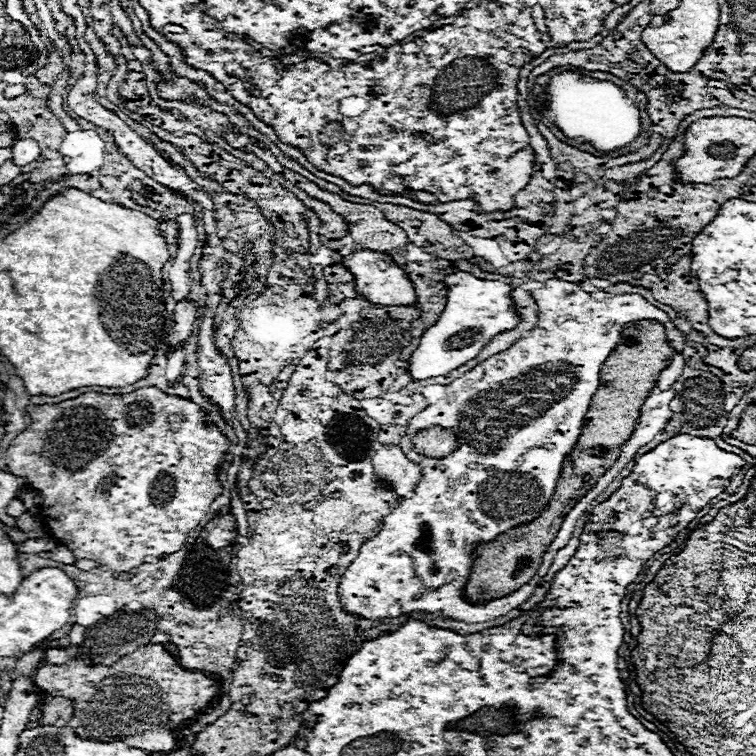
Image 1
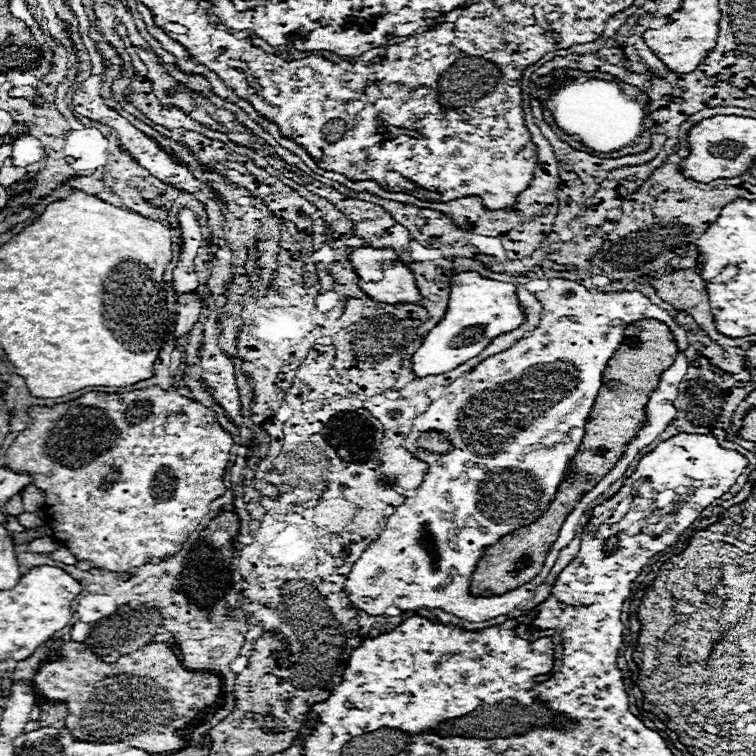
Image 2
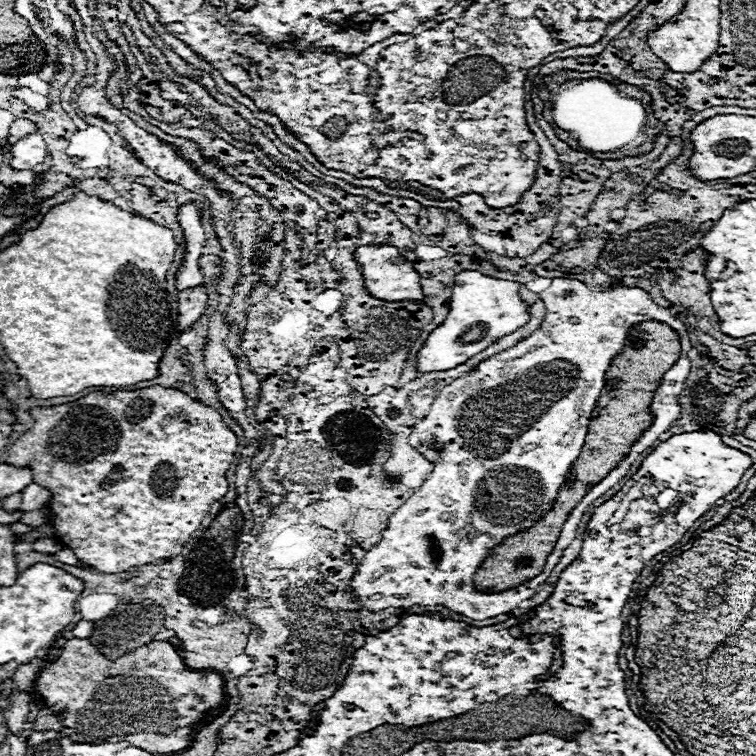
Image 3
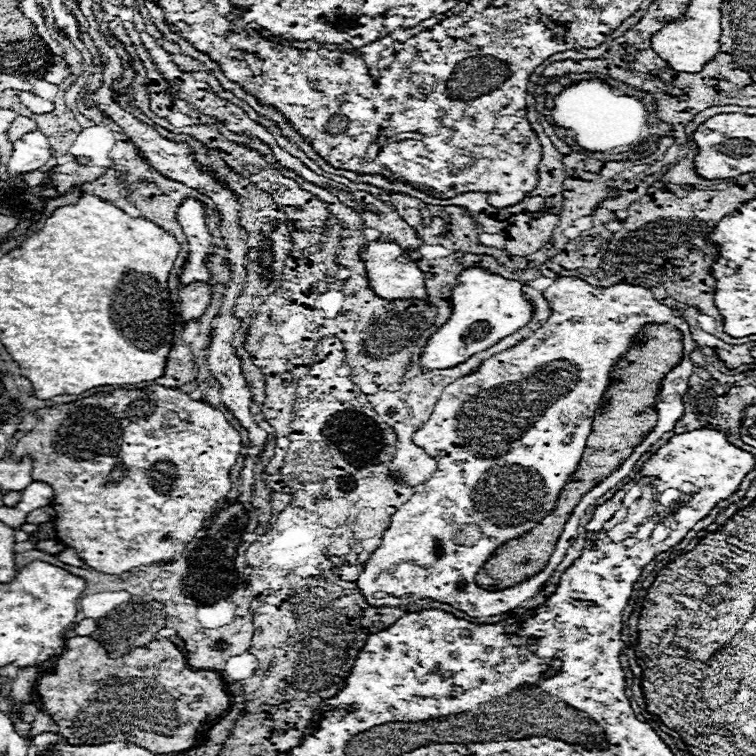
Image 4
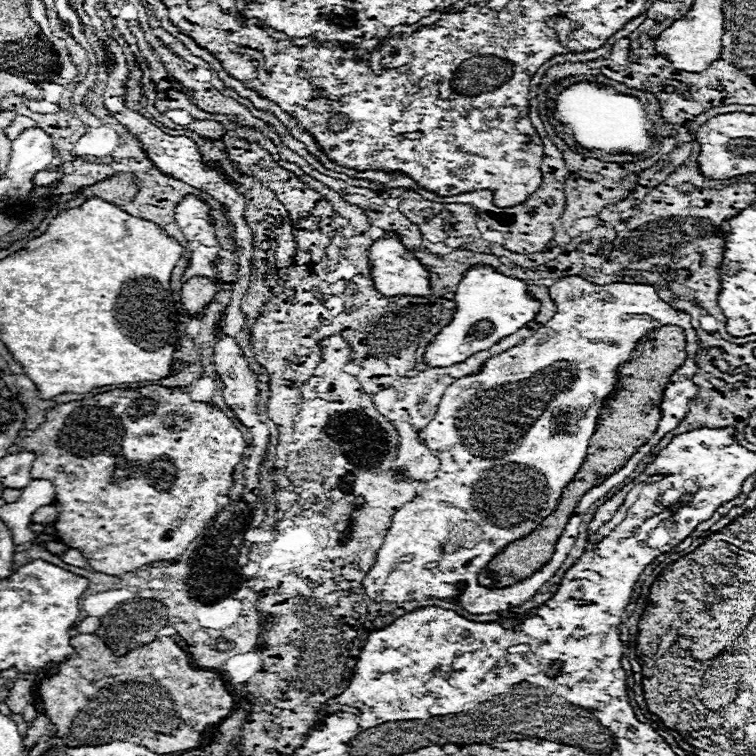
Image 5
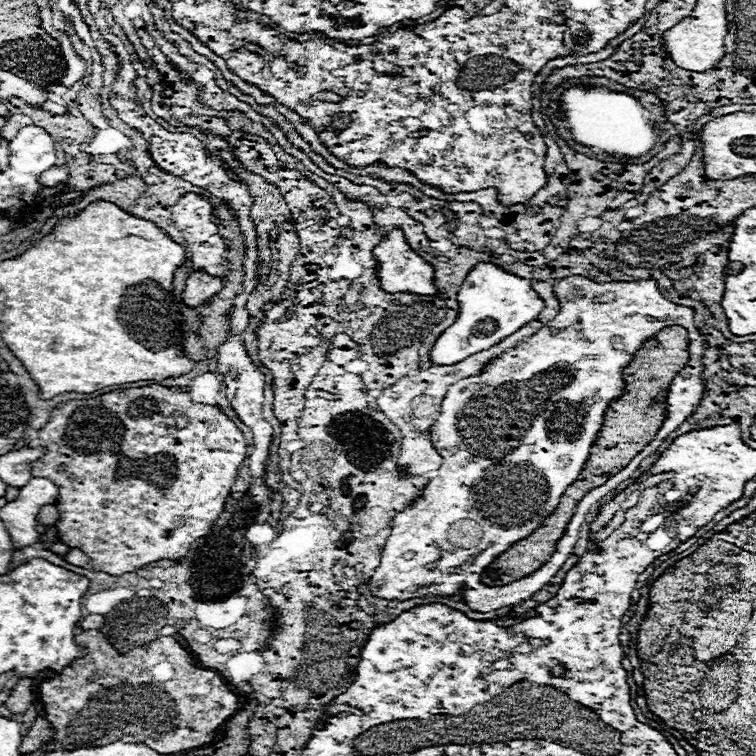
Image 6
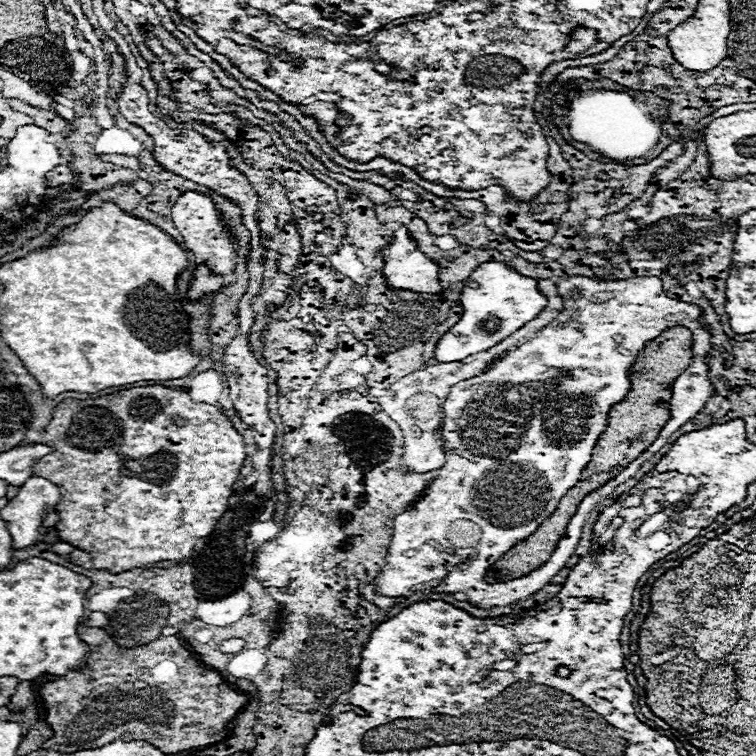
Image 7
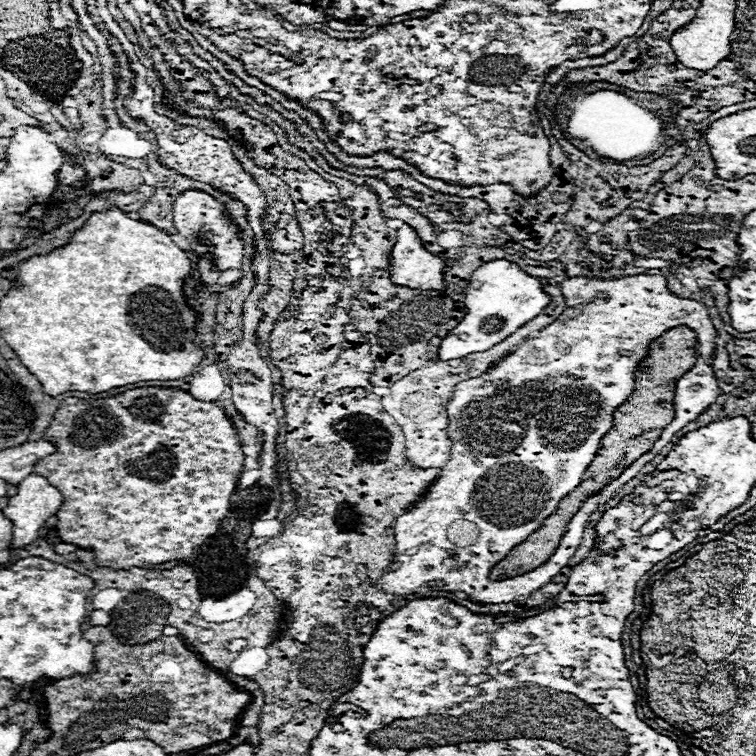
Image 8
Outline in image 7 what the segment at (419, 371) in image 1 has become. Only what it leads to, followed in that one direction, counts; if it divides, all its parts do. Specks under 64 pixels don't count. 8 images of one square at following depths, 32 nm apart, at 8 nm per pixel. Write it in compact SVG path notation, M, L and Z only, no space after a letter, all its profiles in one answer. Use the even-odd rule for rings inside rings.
M492 260L480 264L462 288L460 304L464 308L464 314L460 322L440 338L434 352L436 360L454 362L496 346L498 342L502 342L502 338L514 334L514 330L530 322L530 318L536 318L546 308L546 302L546 296L538 290L538 280L522 276L506 262Z

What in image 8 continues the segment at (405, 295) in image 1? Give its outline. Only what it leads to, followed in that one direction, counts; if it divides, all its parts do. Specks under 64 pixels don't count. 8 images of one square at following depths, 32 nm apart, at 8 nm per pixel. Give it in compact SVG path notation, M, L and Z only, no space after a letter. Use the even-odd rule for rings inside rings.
M402 222L390 258L392 280L418 290L444 290L444 268L446 262L428 252L416 230Z

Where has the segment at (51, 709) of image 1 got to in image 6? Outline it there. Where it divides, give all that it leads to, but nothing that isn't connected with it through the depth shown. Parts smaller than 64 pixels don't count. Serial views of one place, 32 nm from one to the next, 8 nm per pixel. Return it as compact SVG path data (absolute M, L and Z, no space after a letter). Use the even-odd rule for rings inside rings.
M36 718L34 726L26 732L26 736L22 738L22 754L30 754L34 750L38 750L46 740L50 740L54 736L54 728L50 722L46 722L46 718Z

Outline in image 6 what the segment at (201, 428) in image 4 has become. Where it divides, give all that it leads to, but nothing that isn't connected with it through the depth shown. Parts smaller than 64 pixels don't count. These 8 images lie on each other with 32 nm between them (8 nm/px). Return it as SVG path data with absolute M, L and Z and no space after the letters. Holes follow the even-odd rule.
M158 384L142 386L142 388L130 388L130 390L116 390L116 392L110 392L110 394L98 396L98 398L90 398L90 400L62 402L52 410L48 424L42 430L38 430L38 438L28 440L26 446L30 446L30 448L44 446L50 450L48 454L44 454L42 458L38 458L34 462L32 476L48 478L50 482L54 482L58 486L60 500L58 500L56 508L60 514L66 514L66 516L60 516L60 520L56 522L58 538L64 544L68 544L70 548L78 548L78 550L86 552L90 556L90 564L94 566L94 570L108 572L112 576L120 576L124 572L144 568L144 566L158 562L158 560L180 560L180 558L184 558L188 554L192 542L206 536L212 530L216 518L224 512L226 498L230 496L230 488L238 476L238 466L246 458L246 442L242 438L242 432L234 426L234 422L218 406L192 402L188 392L182 392L178 388L164 388Z

